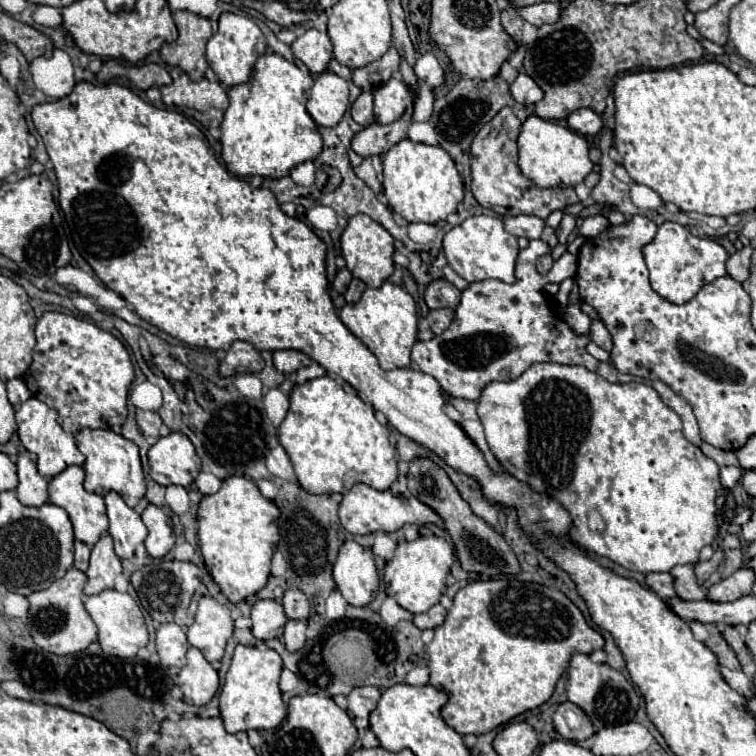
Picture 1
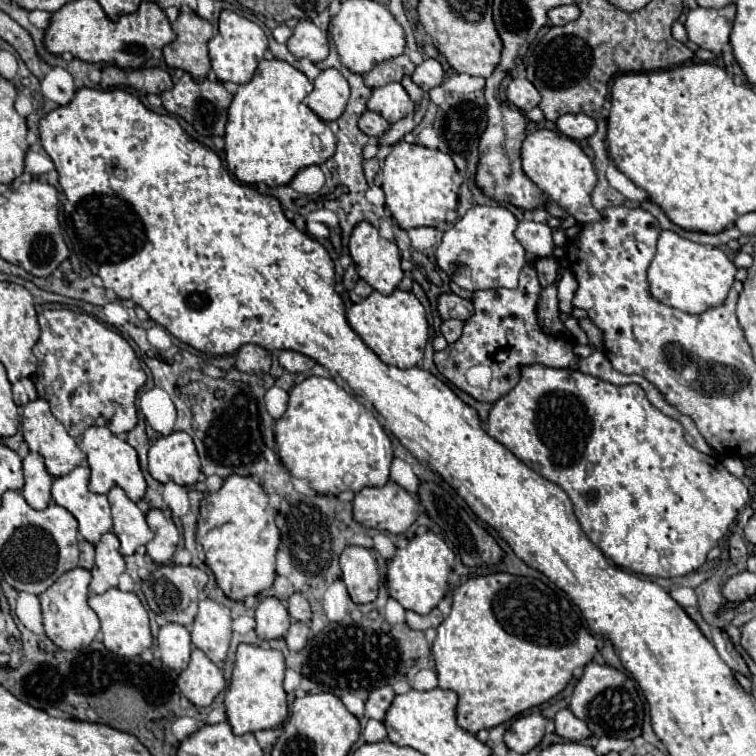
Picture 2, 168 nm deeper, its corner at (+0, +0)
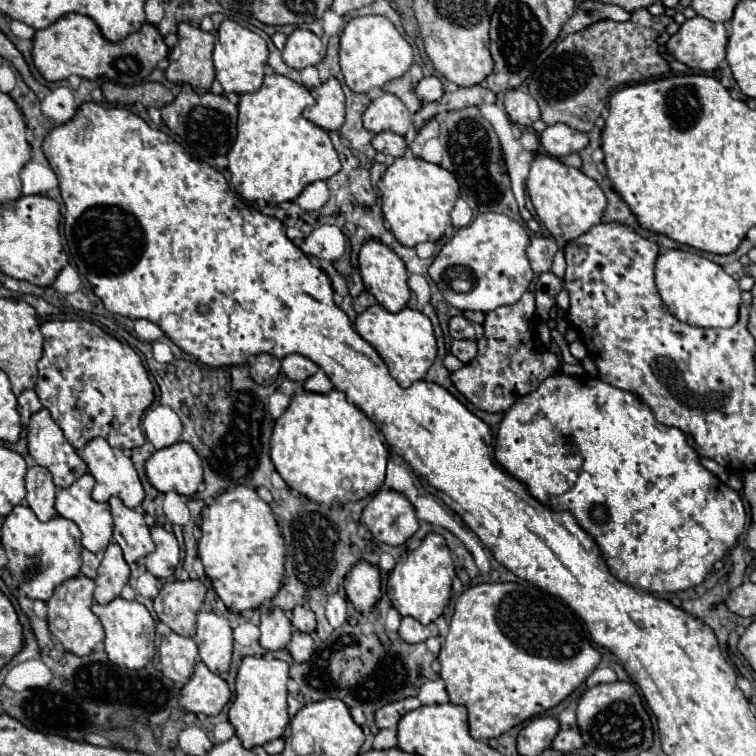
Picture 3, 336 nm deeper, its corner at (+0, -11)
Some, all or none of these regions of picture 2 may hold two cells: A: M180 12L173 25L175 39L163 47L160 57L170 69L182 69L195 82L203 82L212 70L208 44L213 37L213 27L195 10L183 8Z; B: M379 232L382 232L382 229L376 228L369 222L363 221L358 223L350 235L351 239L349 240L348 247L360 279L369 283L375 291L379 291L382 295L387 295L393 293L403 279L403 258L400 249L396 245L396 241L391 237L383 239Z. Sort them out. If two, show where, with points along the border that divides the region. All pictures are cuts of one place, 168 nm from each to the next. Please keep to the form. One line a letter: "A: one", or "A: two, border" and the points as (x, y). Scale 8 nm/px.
A: one
B: one

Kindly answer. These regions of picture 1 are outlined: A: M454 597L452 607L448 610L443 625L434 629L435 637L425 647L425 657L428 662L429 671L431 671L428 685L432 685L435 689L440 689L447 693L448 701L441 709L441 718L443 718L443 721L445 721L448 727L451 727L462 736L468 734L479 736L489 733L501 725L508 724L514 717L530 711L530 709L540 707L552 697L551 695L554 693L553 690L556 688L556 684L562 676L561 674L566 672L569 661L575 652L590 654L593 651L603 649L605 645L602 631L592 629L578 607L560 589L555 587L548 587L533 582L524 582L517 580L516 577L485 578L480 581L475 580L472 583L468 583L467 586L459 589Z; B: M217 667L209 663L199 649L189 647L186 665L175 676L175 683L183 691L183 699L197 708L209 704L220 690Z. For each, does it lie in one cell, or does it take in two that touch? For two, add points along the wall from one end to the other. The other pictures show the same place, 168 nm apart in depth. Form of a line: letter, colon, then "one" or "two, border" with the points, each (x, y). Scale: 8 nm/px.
A: one
B: one

